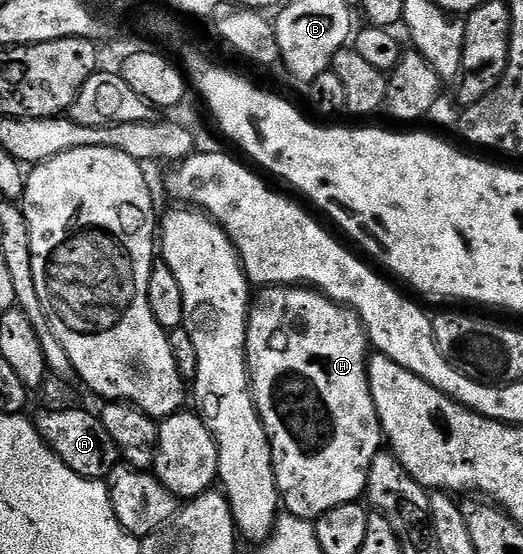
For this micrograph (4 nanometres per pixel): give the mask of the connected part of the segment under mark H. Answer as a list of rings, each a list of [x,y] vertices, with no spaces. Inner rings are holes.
[[[307,285],[266,286],[257,294],[248,312],[246,340],[252,399],[268,434],[283,509],[296,518],[315,520],[338,504],[365,497],[372,461],[385,441],[370,392],[368,334],[356,311]]]

